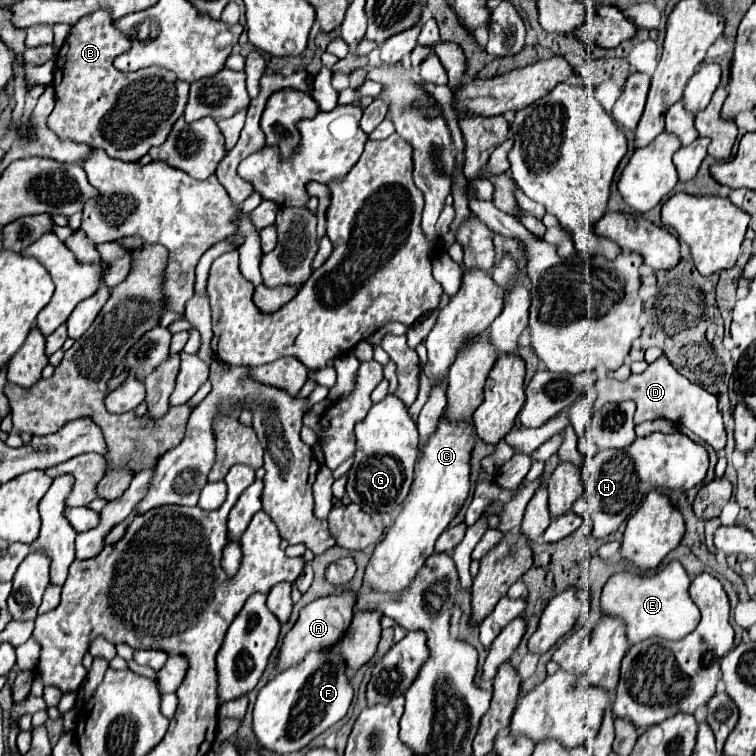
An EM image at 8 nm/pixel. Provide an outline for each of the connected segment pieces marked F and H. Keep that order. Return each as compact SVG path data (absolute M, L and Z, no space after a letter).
M335 648L311 652L299 666L279 672L261 688L255 702L253 734L265 750L275 754L297 752L339 722L347 714L351 698L353 688L345 676L339 652Z
M653 432L637 438L623 450L601 450L583 466L583 496L589 502L595 538L613 534L637 508L639 500L651 490L689 490L703 484L709 468L709 456L703 446L697 446L681 432Z

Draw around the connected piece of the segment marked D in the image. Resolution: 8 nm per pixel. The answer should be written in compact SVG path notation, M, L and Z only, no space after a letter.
M667 356L657 358L643 374L631 374L625 382L605 378L597 382L597 402L595 410L599 410L607 402L621 402L621 400L633 400L637 404L635 412L635 424L641 424L645 420L655 418L667 418L675 422L677 426L683 426L703 438L707 444L711 444L715 450L725 446L725 428L721 420L721 412L717 408L717 398L703 390L701 386L695 386L685 376L681 376L671 362L667 362Z

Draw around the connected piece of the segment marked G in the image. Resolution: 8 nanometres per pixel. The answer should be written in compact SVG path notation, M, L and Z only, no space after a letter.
M387 394L381 402L373 404L367 412L367 416L355 426L357 434L357 452L351 470L347 472L349 482L347 482L347 494L351 502L363 506L369 514L377 512L393 512L397 510L403 500L407 498L413 482L413 466L417 462L417 422L409 414L409 406L405 406L395 394Z

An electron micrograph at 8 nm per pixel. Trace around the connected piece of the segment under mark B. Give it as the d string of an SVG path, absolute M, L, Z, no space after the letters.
M97 10L97 12L93 12L93 14L87 14L87 16L83 16L83 18L73 26L71 34L67 36L67 40L65 40L65 44L61 46L59 56L57 56L57 68L55 68L55 78L53 78L55 108L53 108L53 112L49 114L49 118L47 118L47 126L49 126L61 140L85 142L85 144L89 144L89 146L93 146L93 148L105 150L111 158L125 160L125 162L135 162L135 160L139 160L143 154L147 154L151 146L159 146L159 144L165 142L171 126L175 124L175 120L177 120L177 118L183 114L183 110L185 110L187 94L189 94L189 82L183 82L183 80L175 78L175 74L171 74L169 70L163 70L163 68L141 68L141 70L137 70L137 72L121 72L121 70L117 70L117 68L113 66L113 60L115 60L115 56L117 56L119 50L121 50L121 43L123 43L123 50L125 50L127 43L130 43L129 38L125 38L125 36L121 34L121 31L116 28L115 20L107 14L107 10Z

